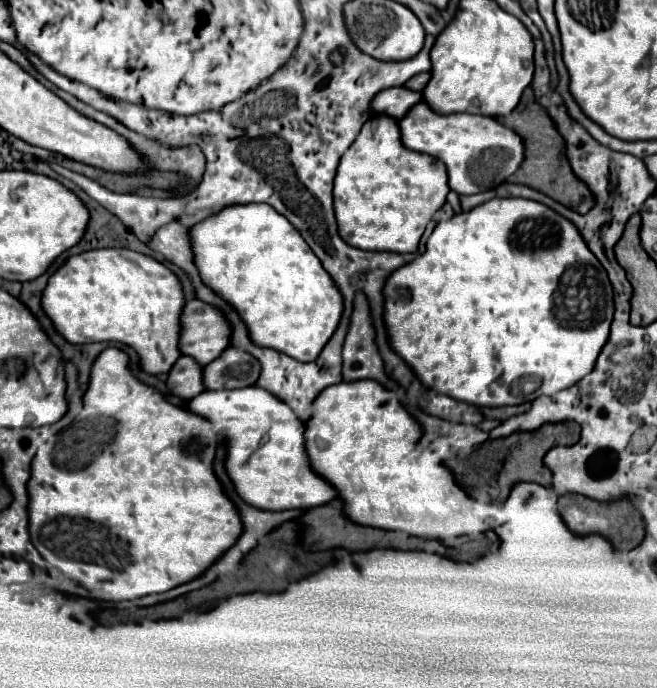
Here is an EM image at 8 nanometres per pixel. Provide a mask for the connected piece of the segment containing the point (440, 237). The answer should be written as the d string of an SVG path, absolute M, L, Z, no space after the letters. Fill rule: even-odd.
M493 198L475 206L469 212L461 212L445 222L439 222L427 240L427 250L413 262L401 266L391 274L383 288L383 294L385 294L385 324L393 350L415 370L415 374L421 378L425 386L435 388L451 398L459 398L463 402L479 406L523 404L525 400L531 402L543 394L553 396L577 384L583 376L587 376L595 368L597 356L609 338L609 328L615 312L613 284L607 278L607 270L589 250L579 230L549 206L527 198Z

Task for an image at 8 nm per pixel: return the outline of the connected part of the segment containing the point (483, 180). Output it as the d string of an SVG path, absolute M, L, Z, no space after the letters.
M425 102L415 104L399 122L403 144L415 152L439 158L447 166L448 183L457 194L479 194L501 186L517 172L525 158L525 146L515 130L491 116L481 114L437 114Z

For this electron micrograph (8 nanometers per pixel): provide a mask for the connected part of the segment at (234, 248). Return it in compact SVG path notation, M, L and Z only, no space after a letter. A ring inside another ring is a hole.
M267 204L231 206L193 226L191 242L201 278L237 308L255 344L285 352L299 362L313 362L321 354L323 346L339 326L343 296L329 272L323 270L321 260L313 254L301 234L287 222L287 218Z

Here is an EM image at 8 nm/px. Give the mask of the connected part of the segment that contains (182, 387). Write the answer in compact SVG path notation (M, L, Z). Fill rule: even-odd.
M181 356L169 372L167 386L169 386L171 394L181 396L185 400L199 396L201 392L205 392L203 366L191 356Z

